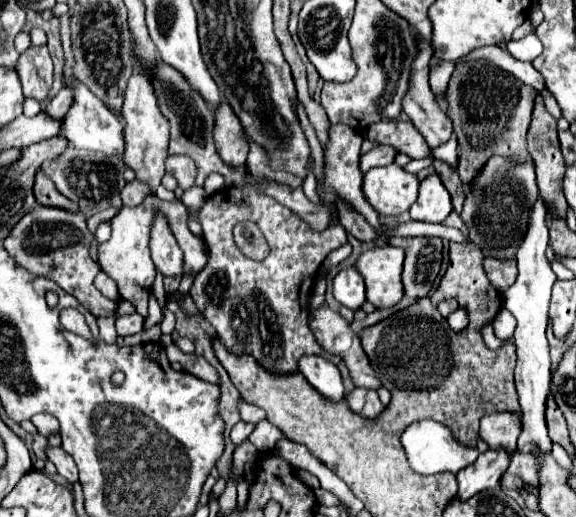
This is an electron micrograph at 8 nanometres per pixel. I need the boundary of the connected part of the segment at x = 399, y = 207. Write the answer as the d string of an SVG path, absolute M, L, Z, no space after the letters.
M389 164L383 168L371 168L363 176L361 190L379 214L397 216L409 210L417 200L419 180L413 174L407 174L401 166Z

